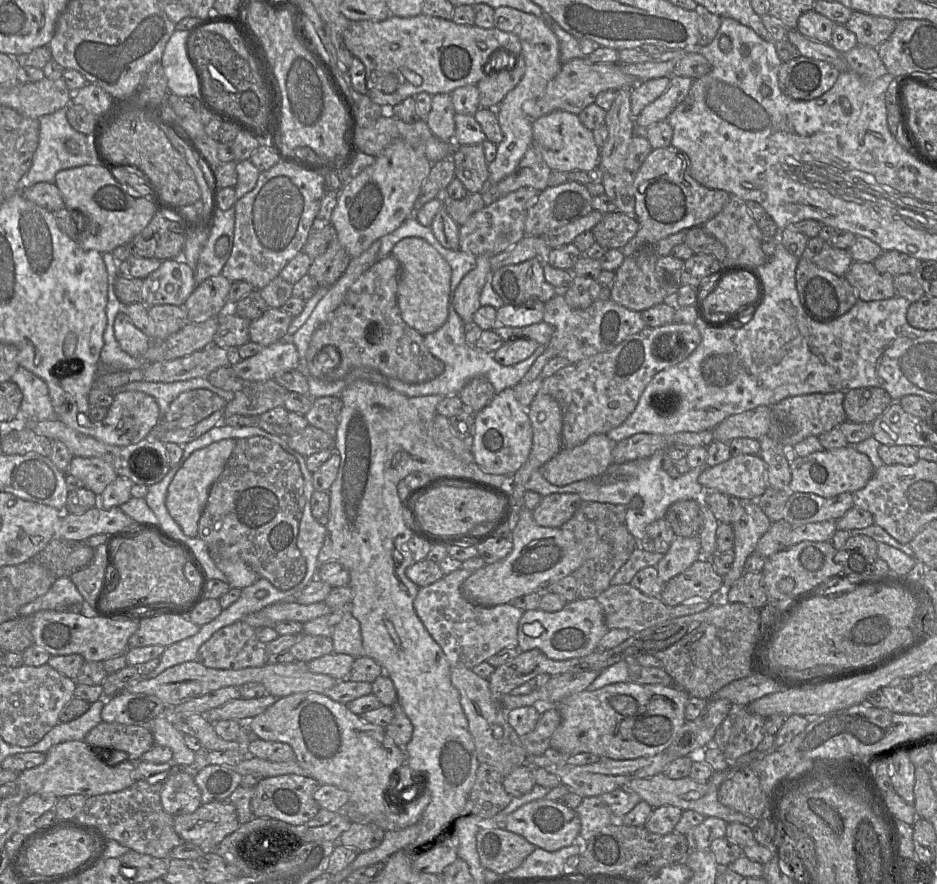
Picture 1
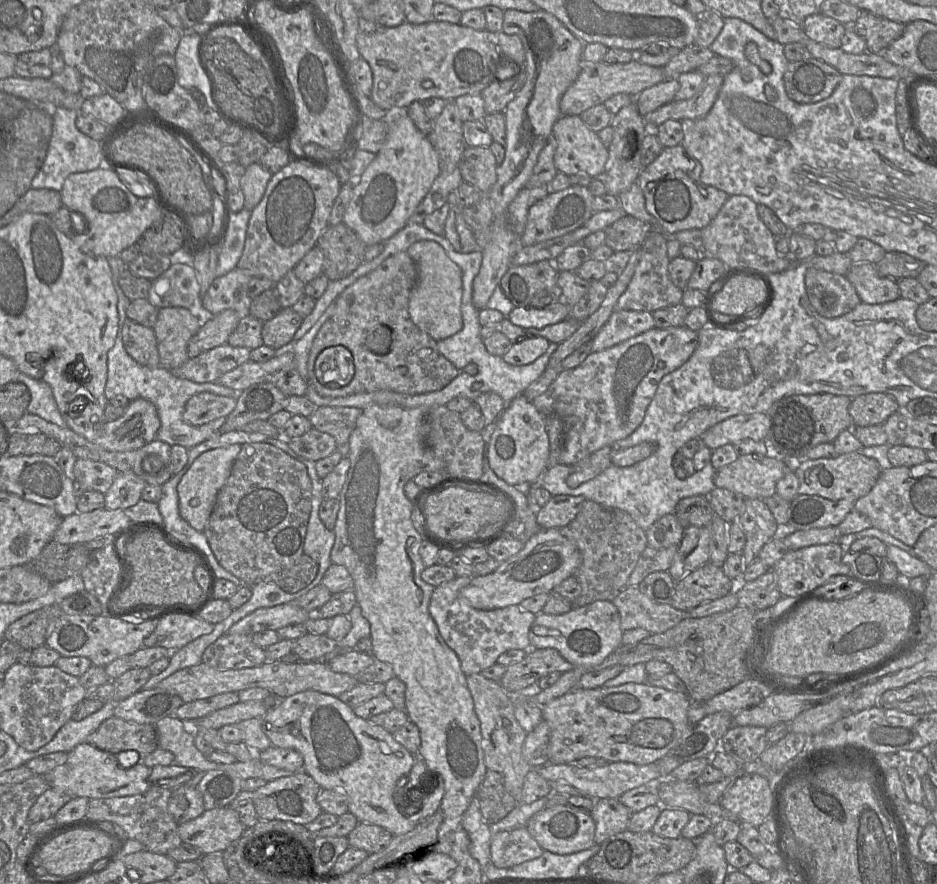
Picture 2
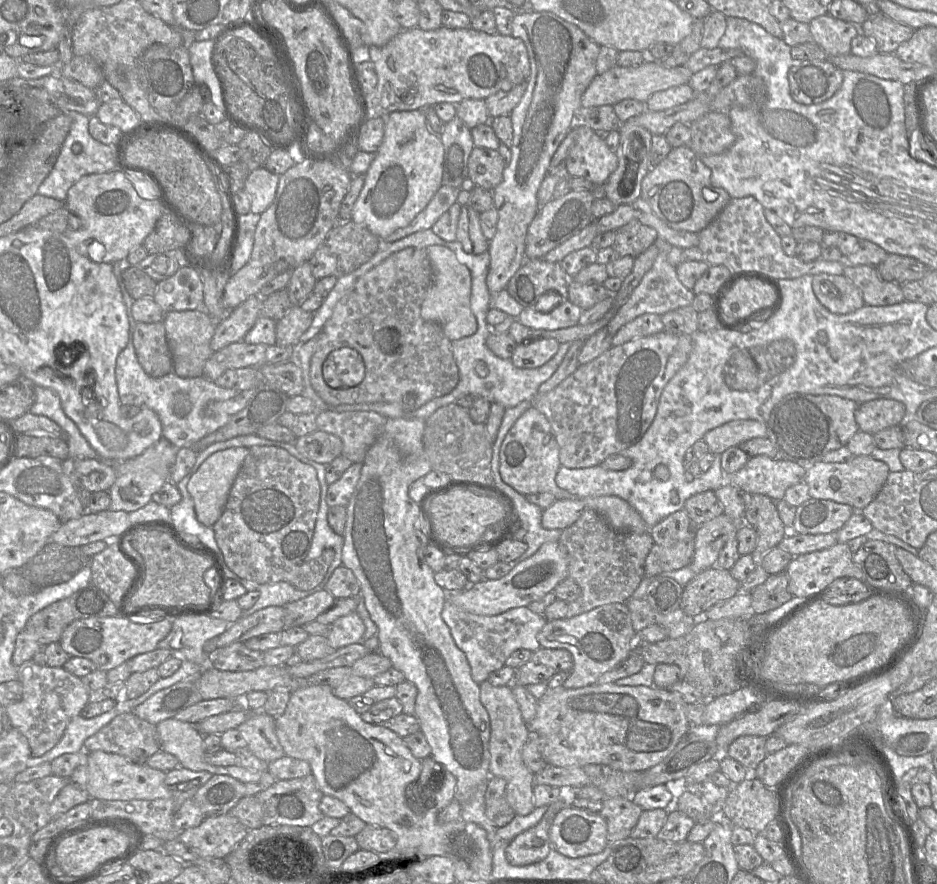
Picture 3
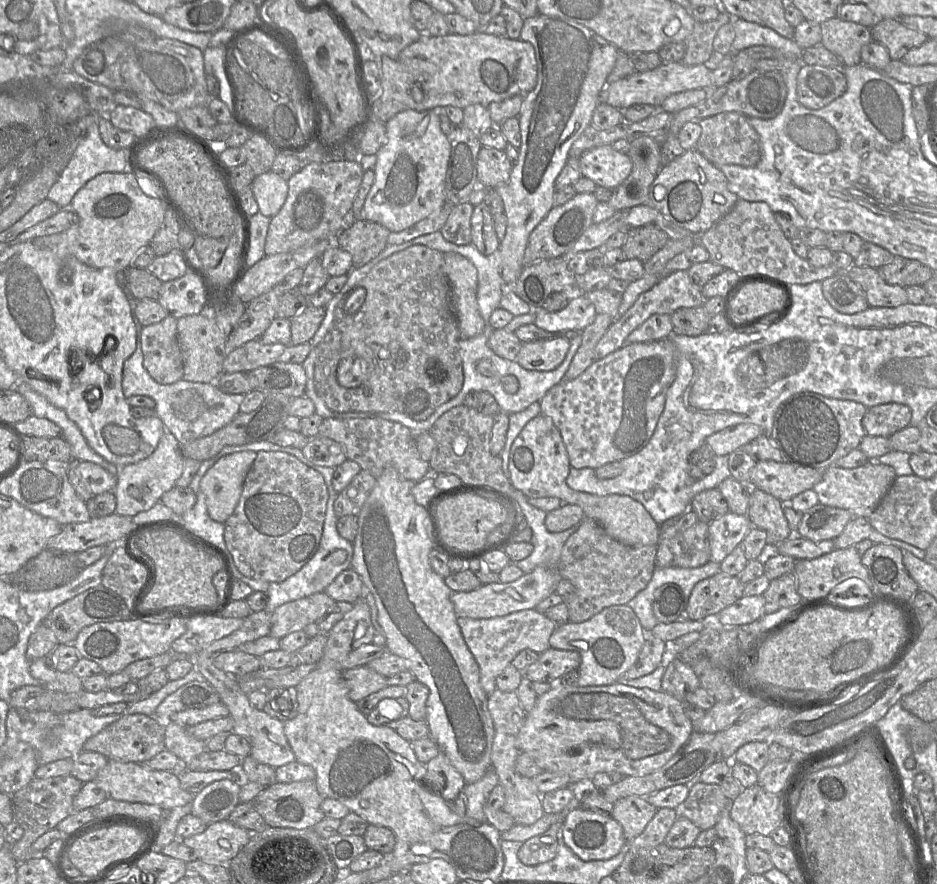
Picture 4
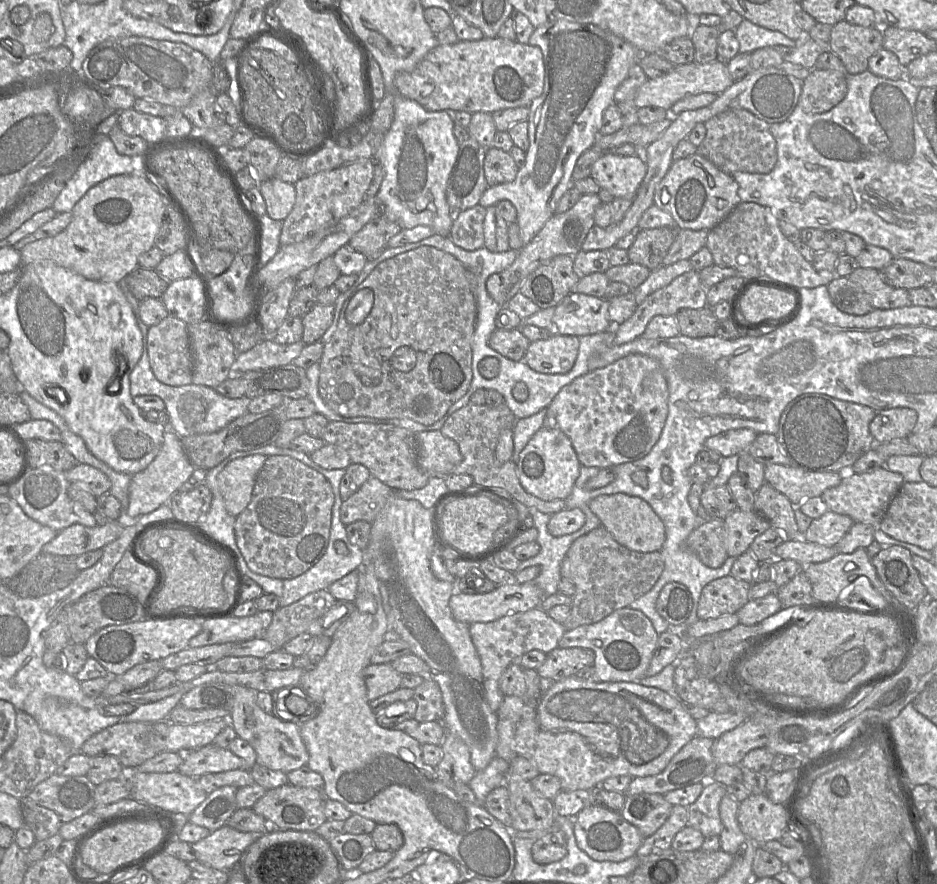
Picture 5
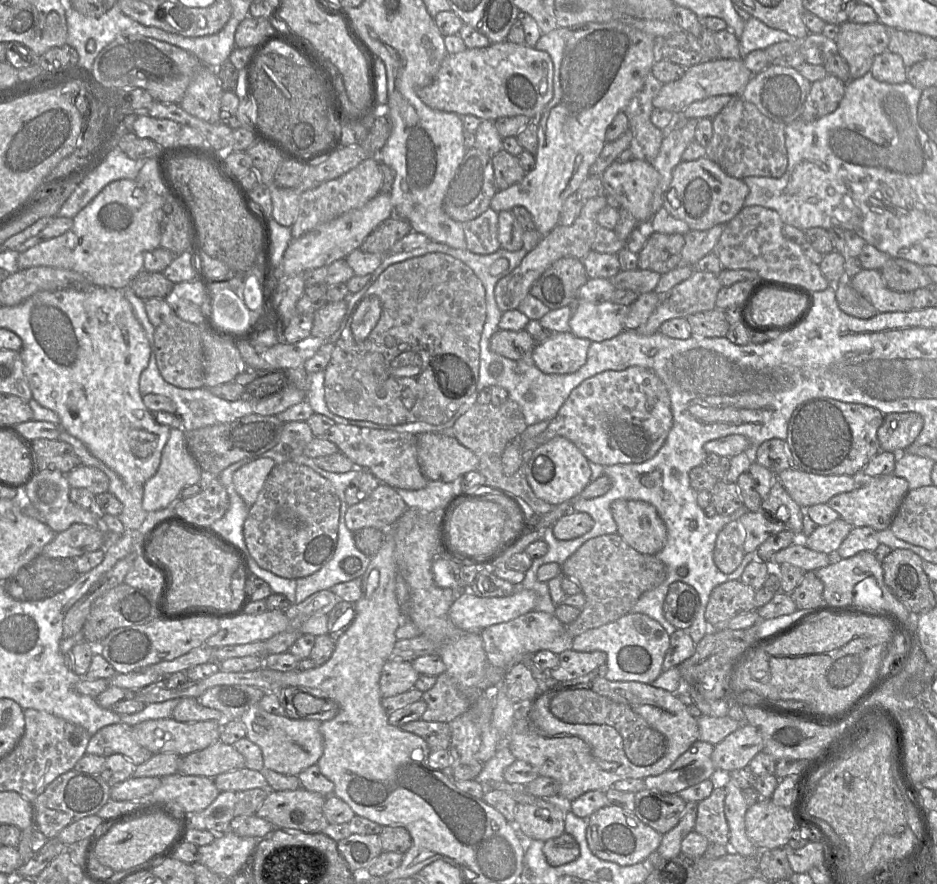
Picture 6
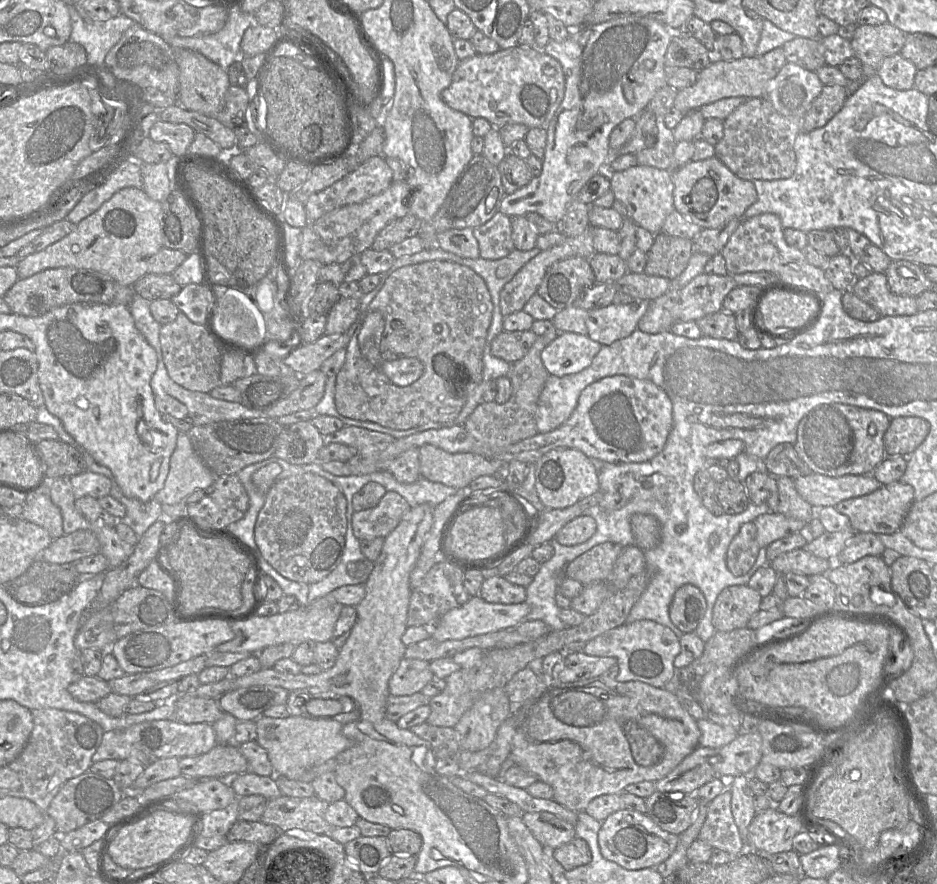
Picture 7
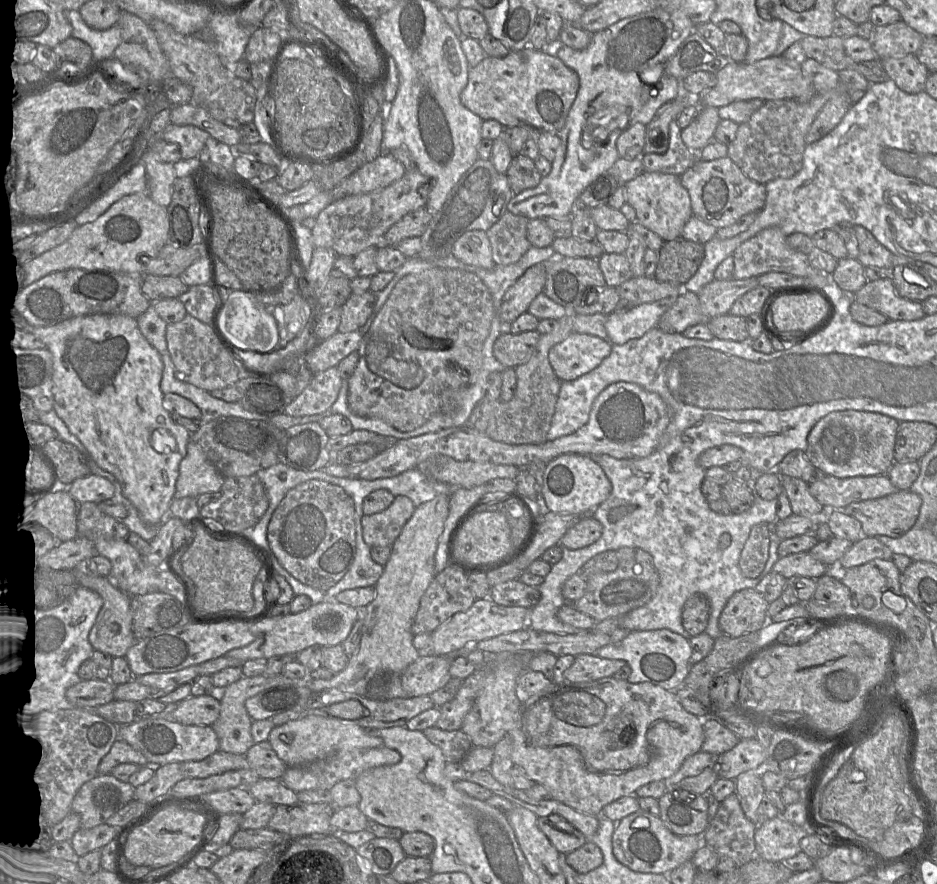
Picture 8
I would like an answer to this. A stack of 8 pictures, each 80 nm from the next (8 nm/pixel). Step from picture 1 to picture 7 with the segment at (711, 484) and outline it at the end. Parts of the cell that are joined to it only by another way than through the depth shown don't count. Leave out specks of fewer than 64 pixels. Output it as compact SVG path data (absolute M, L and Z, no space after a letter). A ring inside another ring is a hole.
M811 473L794 479L799 495L812 507L834 507L841 501L870 494L882 485L872 474L830 477Z

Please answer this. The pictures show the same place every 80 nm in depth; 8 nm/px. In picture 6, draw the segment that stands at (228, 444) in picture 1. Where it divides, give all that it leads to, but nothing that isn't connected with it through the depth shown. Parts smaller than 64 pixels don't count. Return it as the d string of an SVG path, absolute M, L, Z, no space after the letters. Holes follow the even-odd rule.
M261 457L235 471L234 490L247 505L252 505L256 501L275 464L271 458Z

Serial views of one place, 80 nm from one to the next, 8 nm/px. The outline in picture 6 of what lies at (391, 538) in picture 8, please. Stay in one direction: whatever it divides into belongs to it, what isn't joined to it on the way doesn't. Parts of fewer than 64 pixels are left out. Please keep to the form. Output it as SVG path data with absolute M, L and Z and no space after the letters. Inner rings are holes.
M380 483L366 499L348 507L345 522L352 532L369 527L386 532L408 509L395 488Z

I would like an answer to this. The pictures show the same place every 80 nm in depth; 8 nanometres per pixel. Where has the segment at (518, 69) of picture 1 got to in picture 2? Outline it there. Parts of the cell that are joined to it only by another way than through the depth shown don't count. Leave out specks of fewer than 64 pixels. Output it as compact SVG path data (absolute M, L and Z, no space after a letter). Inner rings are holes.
M525 70L510 78L493 80L481 91L486 113L503 112L507 104L514 99L526 80Z

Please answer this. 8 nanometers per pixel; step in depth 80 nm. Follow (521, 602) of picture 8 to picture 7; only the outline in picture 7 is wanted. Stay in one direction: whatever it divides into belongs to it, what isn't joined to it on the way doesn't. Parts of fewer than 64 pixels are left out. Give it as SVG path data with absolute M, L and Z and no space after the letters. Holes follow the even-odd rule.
M493 576L484 579L479 597L491 603L518 604L526 601L526 587Z

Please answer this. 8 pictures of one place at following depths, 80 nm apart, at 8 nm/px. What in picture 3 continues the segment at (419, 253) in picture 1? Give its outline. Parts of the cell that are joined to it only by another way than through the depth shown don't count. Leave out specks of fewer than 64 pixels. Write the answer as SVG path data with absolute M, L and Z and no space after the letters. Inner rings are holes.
M431 245L425 250L433 269L433 280L421 305L422 318L437 322L451 341L473 335L478 325L470 307L472 286L470 270L445 246Z

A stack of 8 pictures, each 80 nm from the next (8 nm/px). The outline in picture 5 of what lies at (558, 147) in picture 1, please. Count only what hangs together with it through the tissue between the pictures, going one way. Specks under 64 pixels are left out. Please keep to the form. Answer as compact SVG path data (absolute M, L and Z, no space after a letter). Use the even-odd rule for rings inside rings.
M605 151L592 165L590 177L600 188L609 191L614 198L634 200L646 173L646 162L637 155L619 156L612 151Z

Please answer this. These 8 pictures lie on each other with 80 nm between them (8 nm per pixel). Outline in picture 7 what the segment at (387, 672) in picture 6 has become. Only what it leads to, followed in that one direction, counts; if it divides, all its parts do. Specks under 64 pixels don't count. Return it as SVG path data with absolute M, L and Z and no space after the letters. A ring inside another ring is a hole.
M403 658L389 680L389 693L392 696L415 694L433 679L428 661Z

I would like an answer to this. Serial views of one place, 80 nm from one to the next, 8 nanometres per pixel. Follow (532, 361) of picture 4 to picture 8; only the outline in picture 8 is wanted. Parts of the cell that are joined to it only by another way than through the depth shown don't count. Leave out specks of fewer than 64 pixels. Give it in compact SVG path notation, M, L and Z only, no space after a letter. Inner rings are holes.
M572 333L549 351L549 362L561 381L575 380L598 367L610 355L608 339Z

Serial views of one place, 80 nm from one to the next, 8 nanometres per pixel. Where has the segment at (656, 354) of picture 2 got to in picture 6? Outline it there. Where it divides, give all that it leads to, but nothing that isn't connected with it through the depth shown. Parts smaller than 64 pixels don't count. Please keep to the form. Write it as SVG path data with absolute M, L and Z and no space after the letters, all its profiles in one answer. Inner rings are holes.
M632 366L622 371L604 371L584 380L570 393L569 397L559 409L557 415L551 421L549 421L547 428L541 434L529 440L517 439L517 444L520 448L521 454L532 453L536 448L549 442L551 439L555 437L564 437L570 440L582 452L582 454L588 459L589 462L603 466L616 464L639 464L653 458L657 454L659 449L666 441L672 426L673 415L671 410L671 401L665 384L654 372L642 367Z

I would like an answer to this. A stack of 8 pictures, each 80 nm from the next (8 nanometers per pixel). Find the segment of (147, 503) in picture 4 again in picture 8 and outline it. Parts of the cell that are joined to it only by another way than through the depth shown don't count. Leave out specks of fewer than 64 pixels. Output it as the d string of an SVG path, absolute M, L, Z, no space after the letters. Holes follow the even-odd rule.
M193 441L187 444L187 453L179 465L175 498L197 497L221 490L225 477L210 462Z

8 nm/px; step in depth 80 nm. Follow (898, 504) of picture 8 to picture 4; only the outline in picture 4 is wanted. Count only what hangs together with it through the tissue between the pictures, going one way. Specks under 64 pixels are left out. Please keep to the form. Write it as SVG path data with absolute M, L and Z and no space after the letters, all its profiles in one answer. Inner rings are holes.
M877 461L846 469L838 466L828 467L823 478L813 490L817 493L819 503L850 511L853 516L868 518L885 496L896 478L894 469Z

